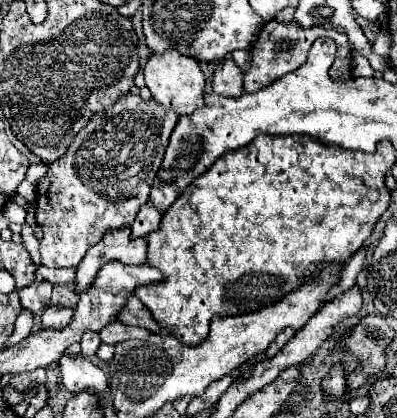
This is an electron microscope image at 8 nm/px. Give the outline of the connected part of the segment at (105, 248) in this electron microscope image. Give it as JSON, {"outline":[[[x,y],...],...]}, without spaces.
{"outline":[[[111,229],[105,237],[87,249],[81,265],[77,267],[77,291],[85,291],[101,265],[109,261],[121,261],[125,265],[143,265],[147,259],[147,241],[145,237],[133,239],[131,229]]]}

